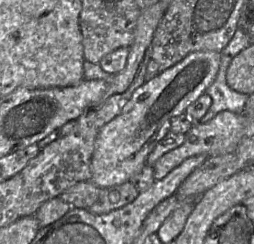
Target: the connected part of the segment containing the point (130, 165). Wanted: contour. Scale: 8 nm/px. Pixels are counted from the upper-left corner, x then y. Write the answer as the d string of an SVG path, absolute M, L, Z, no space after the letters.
M196 51L137 88L121 113L99 131L92 156L91 181L106 188L129 181L146 164L156 144L171 130L172 120L186 111L214 82L221 52Z

